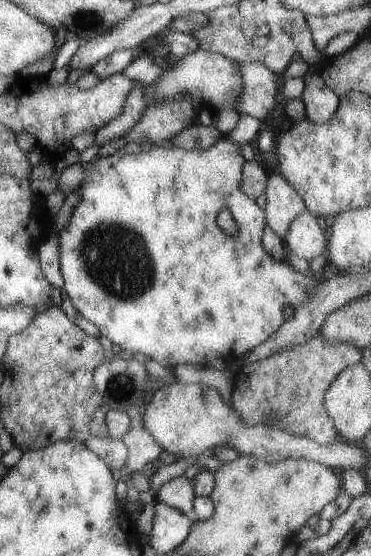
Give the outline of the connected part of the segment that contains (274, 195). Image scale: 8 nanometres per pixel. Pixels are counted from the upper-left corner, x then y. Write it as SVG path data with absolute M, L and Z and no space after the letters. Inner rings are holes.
M280 174L268 176L263 193L266 197L263 209L267 225L283 238L288 232L290 223L307 210L305 202Z

